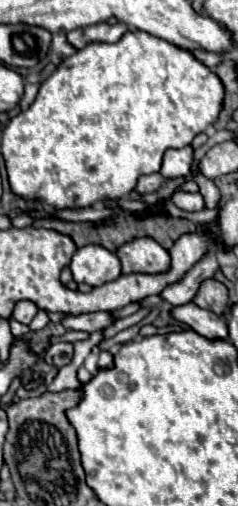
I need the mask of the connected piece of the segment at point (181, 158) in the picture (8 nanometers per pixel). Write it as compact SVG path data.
M184 146L180 150L166 150L160 174L168 180L188 176L190 174L190 164L192 164L192 152L194 152L192 146Z

